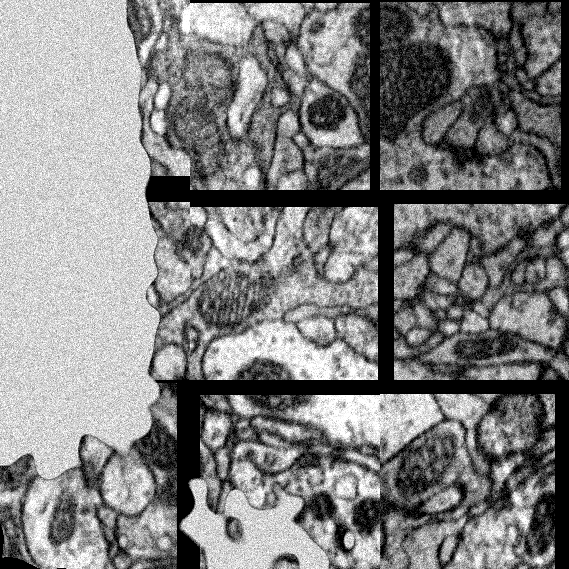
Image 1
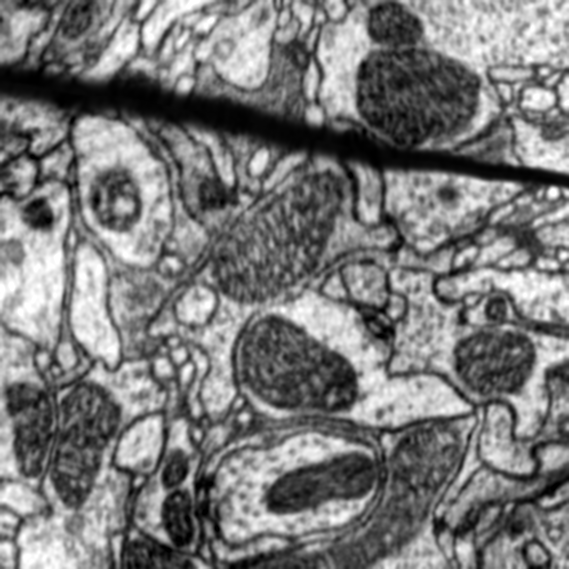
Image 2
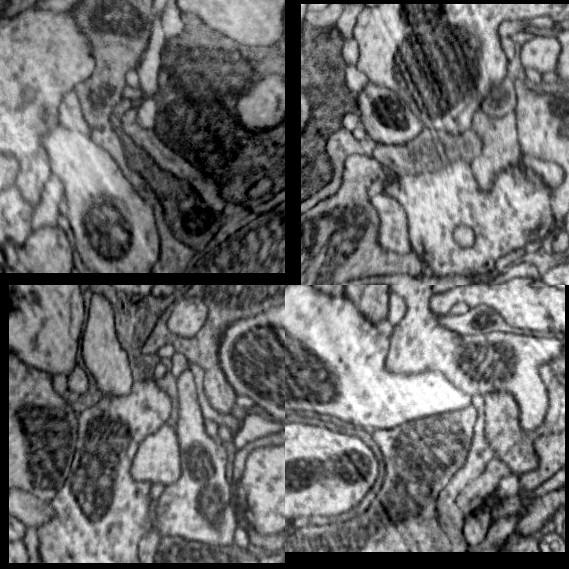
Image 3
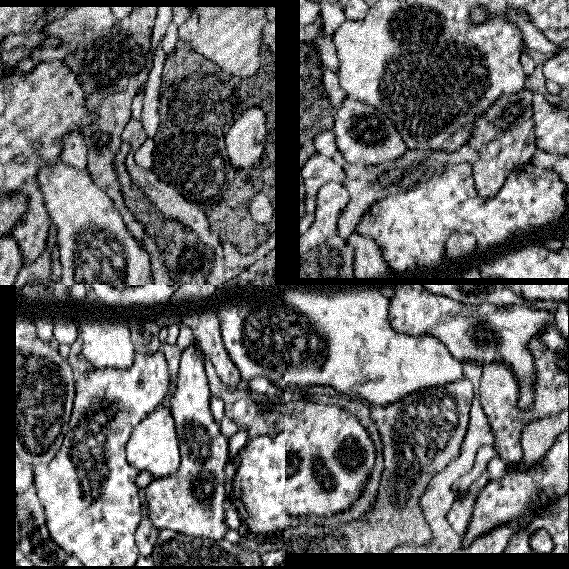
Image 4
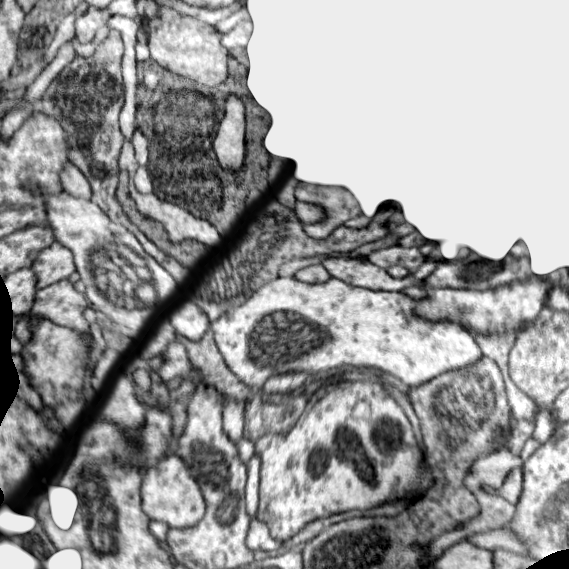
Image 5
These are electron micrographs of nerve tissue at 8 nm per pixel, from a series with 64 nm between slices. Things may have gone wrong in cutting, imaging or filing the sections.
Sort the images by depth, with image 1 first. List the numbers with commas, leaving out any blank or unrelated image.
1, 5, 4, 3, 2

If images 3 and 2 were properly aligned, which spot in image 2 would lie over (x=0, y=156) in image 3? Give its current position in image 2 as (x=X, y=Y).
(x=14, y=131)

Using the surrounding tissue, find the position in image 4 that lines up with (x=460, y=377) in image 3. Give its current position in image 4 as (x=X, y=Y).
(x=456, y=349)

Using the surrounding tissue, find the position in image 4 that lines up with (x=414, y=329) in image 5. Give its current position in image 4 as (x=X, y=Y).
(x=395, y=342)

